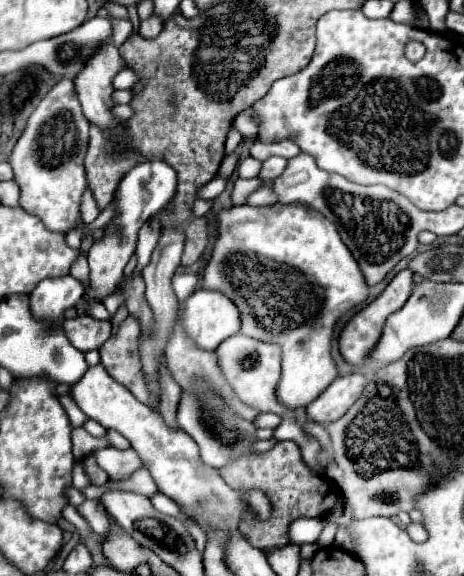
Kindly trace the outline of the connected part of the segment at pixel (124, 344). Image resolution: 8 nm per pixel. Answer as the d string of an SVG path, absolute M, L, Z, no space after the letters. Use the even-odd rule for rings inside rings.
M128 316L120 324L118 334L112 336L100 348L100 358L108 374L122 386L128 386L130 392L138 396L140 402L146 404L148 388L146 388L140 360L138 360L138 334L140 334L138 320Z

